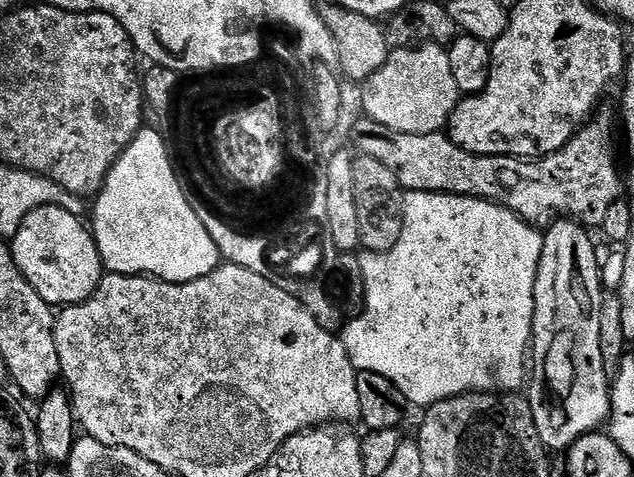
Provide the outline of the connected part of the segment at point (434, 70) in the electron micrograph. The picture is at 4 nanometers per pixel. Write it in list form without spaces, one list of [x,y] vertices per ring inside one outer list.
[[[421,44],[396,48],[388,55],[385,66],[368,80],[362,81],[363,112],[366,119],[381,122],[401,134],[443,132],[459,104],[461,93],[449,67],[449,54],[442,44]]]

